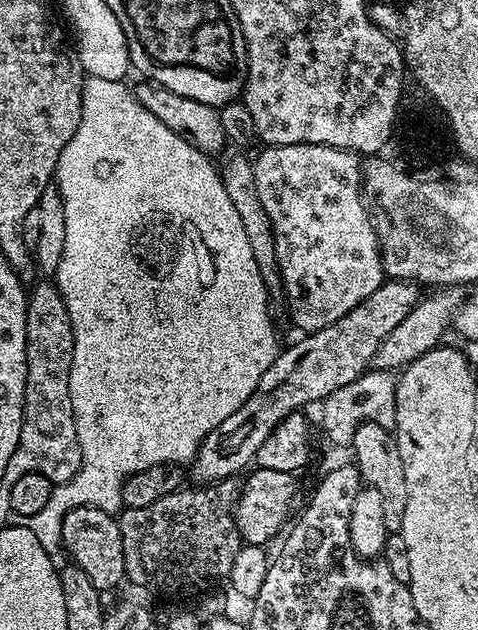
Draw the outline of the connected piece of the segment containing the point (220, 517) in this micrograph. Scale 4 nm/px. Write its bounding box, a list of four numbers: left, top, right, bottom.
[118,478,243,591]

